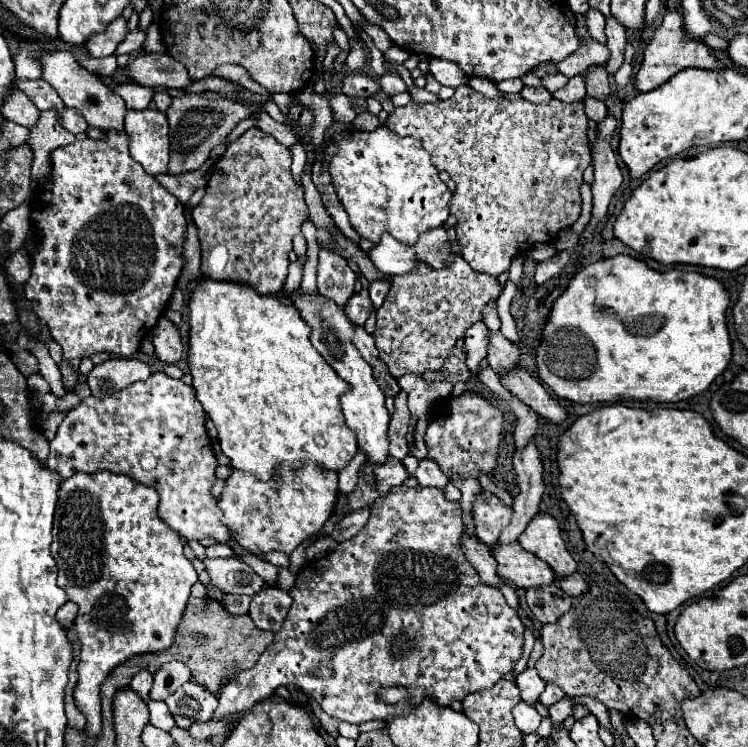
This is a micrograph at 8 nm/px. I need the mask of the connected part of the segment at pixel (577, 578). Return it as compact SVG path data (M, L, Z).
M574 571L572 575L560 579L560 587L568 593L568 595L582 595L586 591L586 581L582 579L582 575L578 571Z

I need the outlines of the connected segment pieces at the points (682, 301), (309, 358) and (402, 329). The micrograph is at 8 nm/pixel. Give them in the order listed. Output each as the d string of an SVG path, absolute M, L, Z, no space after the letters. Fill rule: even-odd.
M616 255L616 257L604 259L604 261L592 263L572 277L568 289L558 297L558 301L552 307L550 319L544 327L544 339L542 339L538 353L536 353L540 379L560 399L568 399L574 403L616 403L616 401L626 401L626 397L638 399L638 401L678 403L678 401L696 397L696 395L704 393L718 375L722 375L722 371L726 369L726 365L732 359L732 341L730 341L728 323L726 323L728 305L730 305L730 293L716 277L708 277L708 275L702 275L696 271L680 271L680 269L656 271L656 269L648 267L642 259L636 259L630 255Z
M202 277L200 283L192 289L192 295L190 295L190 353L188 353L188 367L190 367L190 375L194 377L192 387L196 389L198 401L202 403L204 411L208 413L208 417L214 423L214 427L218 431L218 441L220 441L222 453L232 461L232 467L254 473L260 481L272 481L282 463L294 467L294 463L300 463L300 461L304 461L304 465L308 465L308 463L320 465L322 469L338 473L358 453L356 435L344 423L344 415L342 415L342 407L340 407L340 395L344 391L350 391L352 387L350 387L350 383L340 379L340 375L336 375L336 371L326 363L326 359L316 351L316 347L312 347L310 333L312 331L310 331L308 323L304 323L304 319L300 317L300 313L296 311L294 305L282 305L272 295L262 297L248 285L240 285L240 283L232 283L232 281L212 281L212 279Z
M452 255L442 269L416 261L416 267L408 275L392 277L390 291L376 311L374 331L376 349L388 365L390 375L398 379L406 373L424 375L424 371L440 371L458 339L464 339L468 327L482 321L482 309L488 303L496 303L502 289L496 275L472 271L462 255Z

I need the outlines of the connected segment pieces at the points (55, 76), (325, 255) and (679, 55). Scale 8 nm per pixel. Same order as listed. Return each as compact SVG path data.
M40 51L40 65L42 65L42 77L58 91L66 107L72 107L78 111L88 127L100 129L100 131L122 131L124 129L124 113L126 103L122 97L112 93L96 73L86 71L70 51Z
M320 247L318 253L318 291L338 303L340 307L346 305L346 301L354 293L354 281L356 275L350 269L350 265L336 253L332 253L326 247Z
M672 9L664 15L662 25L654 31L654 37L650 39L646 51L644 51L644 61L642 67L636 75L636 89L638 91L652 91L656 87L660 87L662 83L666 83L672 75L676 75L678 71L686 69L686 67L700 67L700 69L714 69L716 67L716 51L712 47L708 47L704 41L696 41L692 37L688 37L688 33L684 31L684 21L682 15Z

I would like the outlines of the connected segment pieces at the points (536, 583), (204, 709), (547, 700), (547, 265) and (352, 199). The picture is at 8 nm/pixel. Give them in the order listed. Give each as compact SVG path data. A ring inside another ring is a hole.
M518 543L494 545L494 559L498 561L498 575L510 579L520 589L552 585L556 581L548 563L530 551L524 551Z
M188 681L166 699L166 705L176 719L176 725L188 729L192 723L210 719L212 711L216 711L216 695L202 685Z
M548 683L546 689L544 689L544 693L540 695L540 701L542 701L546 707L550 707L552 703L556 703L556 701L560 701L560 699L564 699L564 691L560 691L554 683Z
M562 251L562 253L556 253L554 257L538 263L538 269L536 269L536 275L534 275L536 283L542 285L542 283L546 283L548 279L552 279L554 275L558 275L558 273L564 269L564 265L568 263L568 259L570 259L570 255L568 255L566 251Z
M384 125L376 131L352 131L342 143L338 155L334 155L330 163L332 183L336 193L350 217L350 225L356 229L360 237L370 239L372 243L380 241L380 235L386 231L392 237L400 239L402 243L416 243L416 239L434 229L442 227L448 219L448 203L450 203L450 189L438 177L438 169L432 165L428 151L422 147L420 139L400 137L388 131Z

